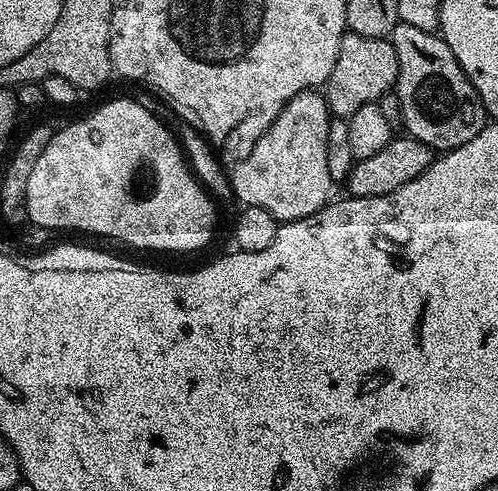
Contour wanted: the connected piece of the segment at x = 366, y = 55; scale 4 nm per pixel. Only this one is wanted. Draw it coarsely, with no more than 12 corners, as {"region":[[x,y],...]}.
{"region":[[347,31],[324,86],[350,118],[398,84],[394,45]]}

